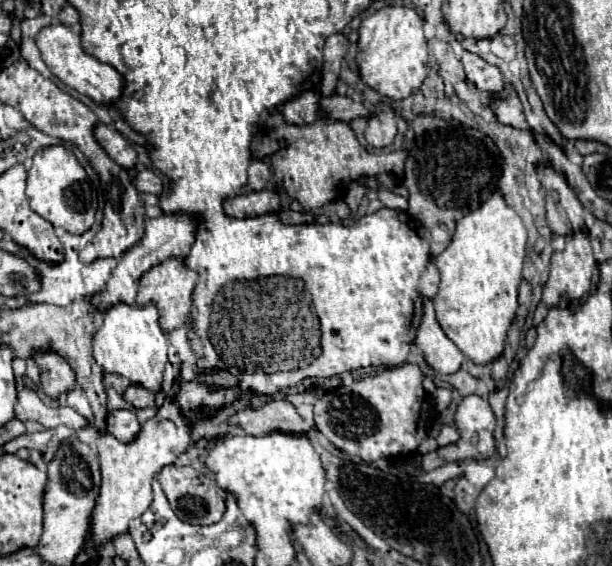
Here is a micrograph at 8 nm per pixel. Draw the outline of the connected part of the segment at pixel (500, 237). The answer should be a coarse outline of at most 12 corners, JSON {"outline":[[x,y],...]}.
{"outline":[[496,189],[432,261],[446,337],[500,357],[526,227]]}

